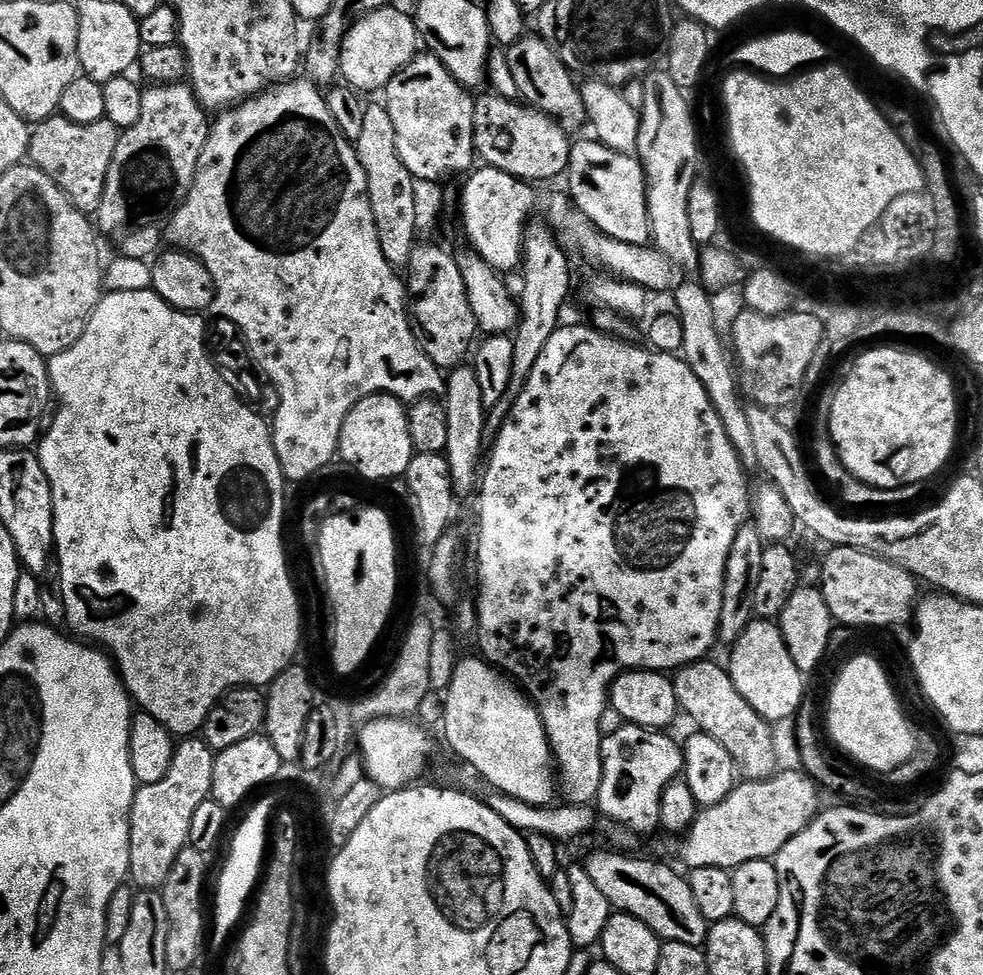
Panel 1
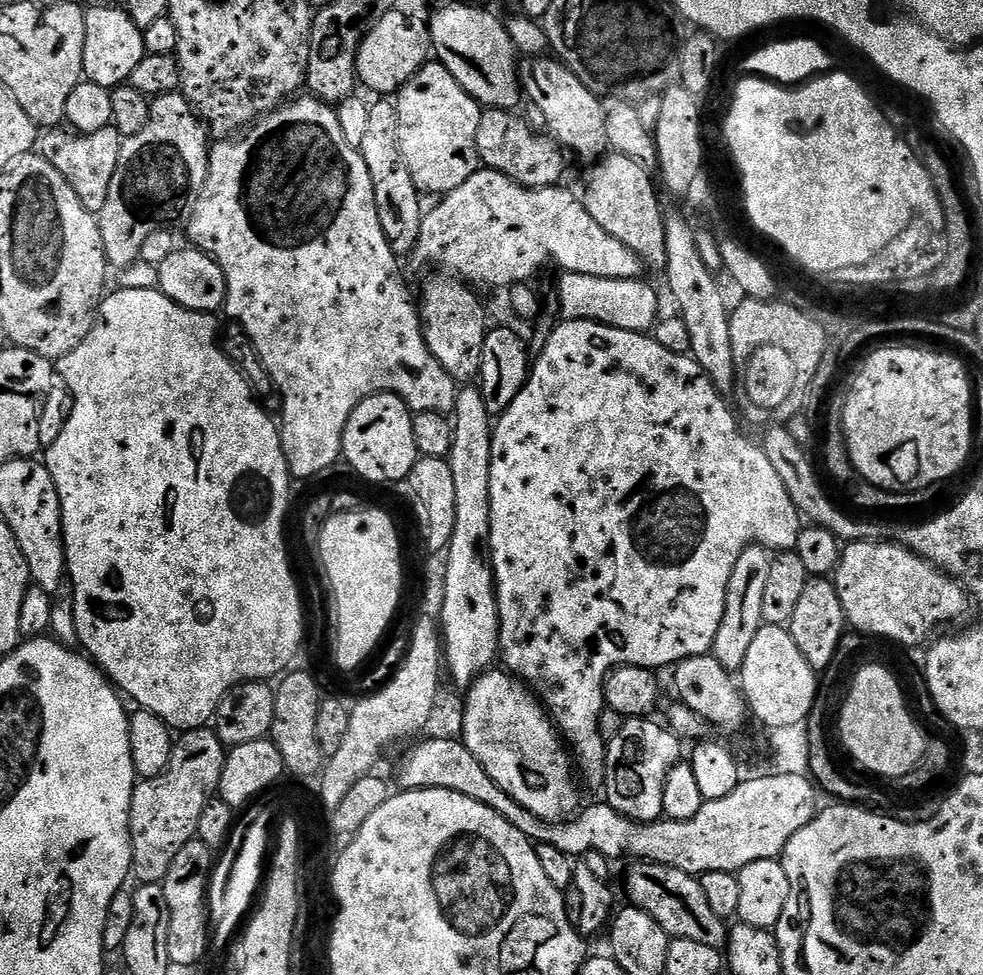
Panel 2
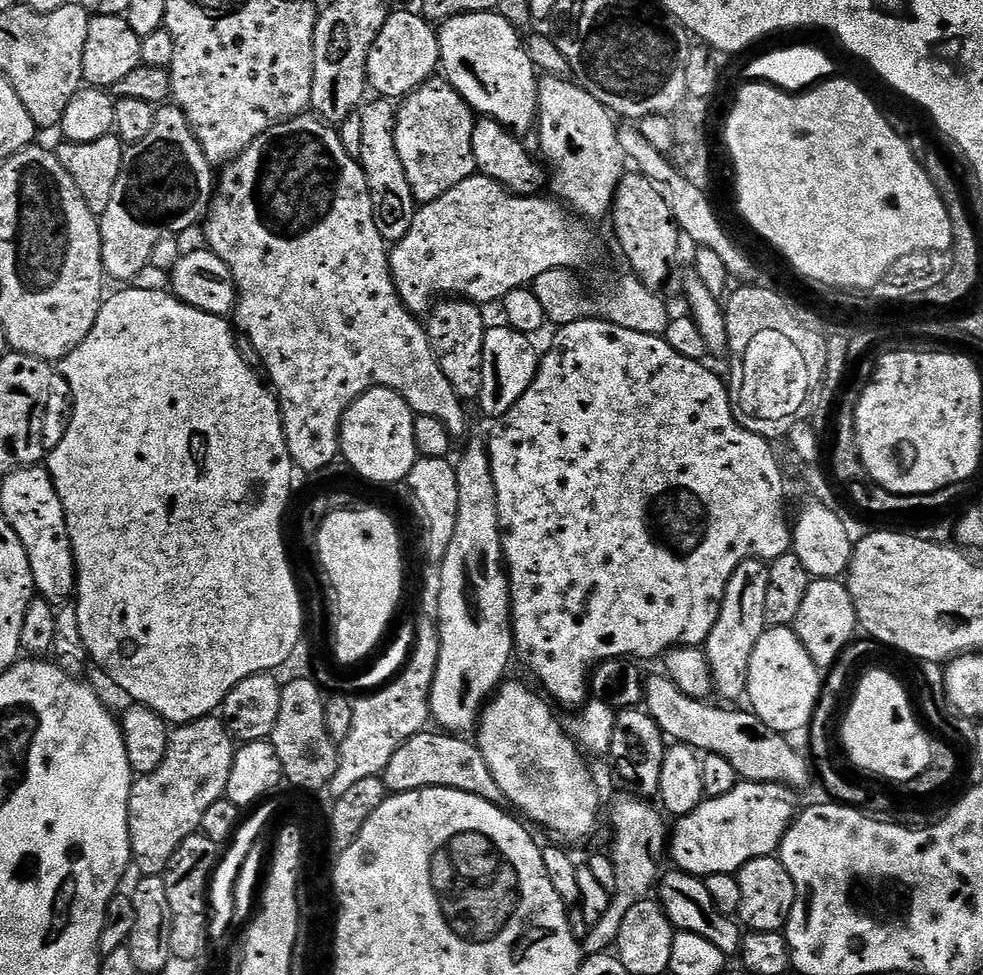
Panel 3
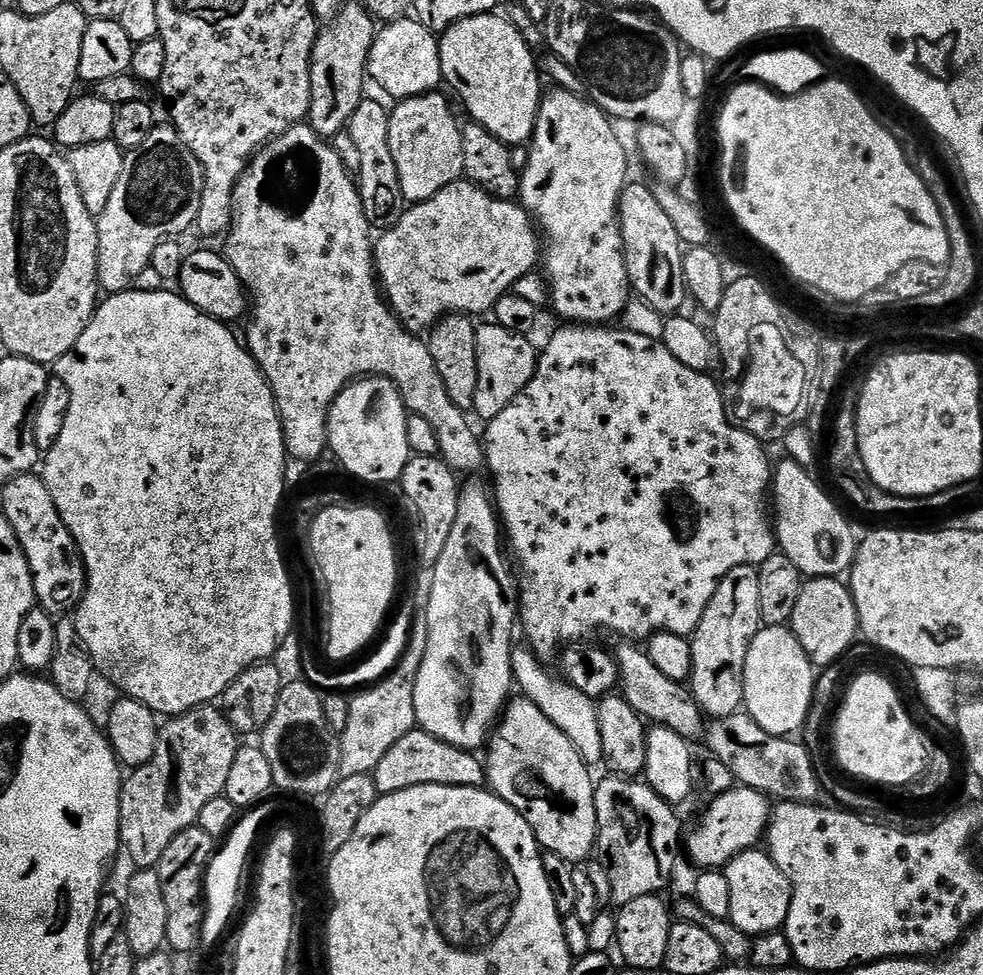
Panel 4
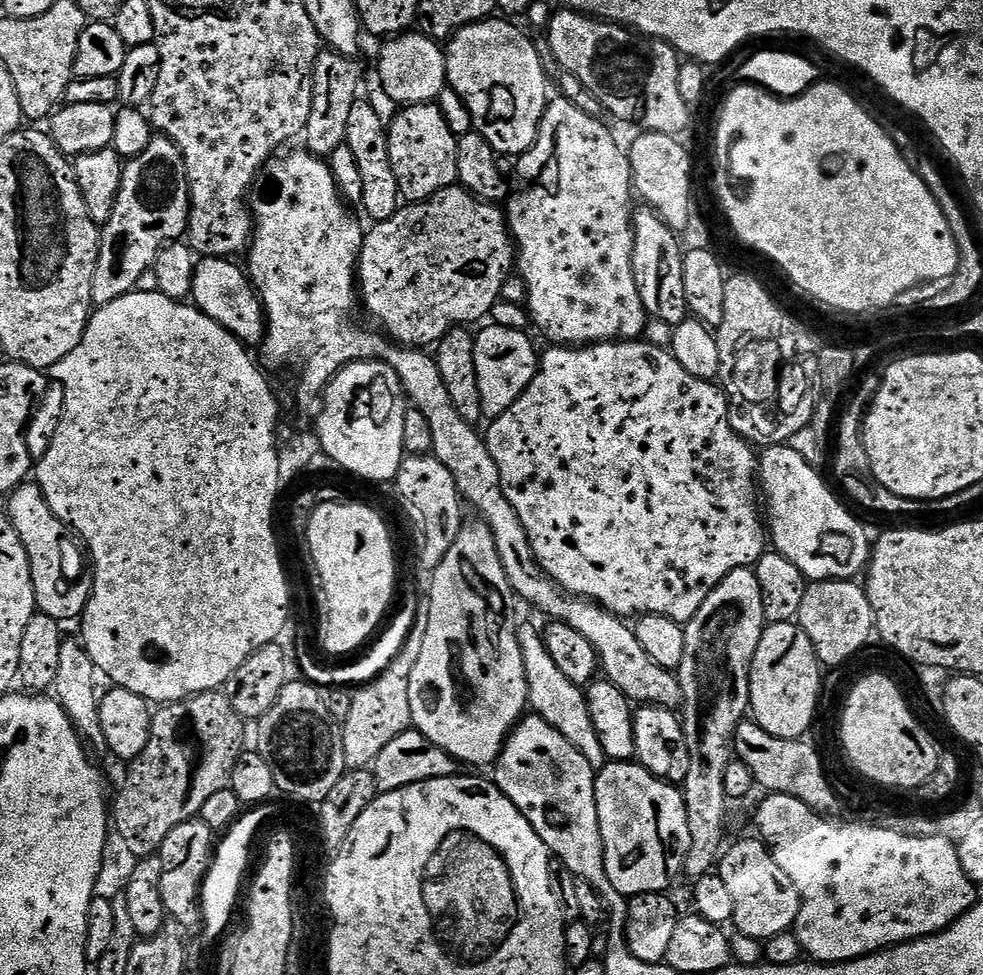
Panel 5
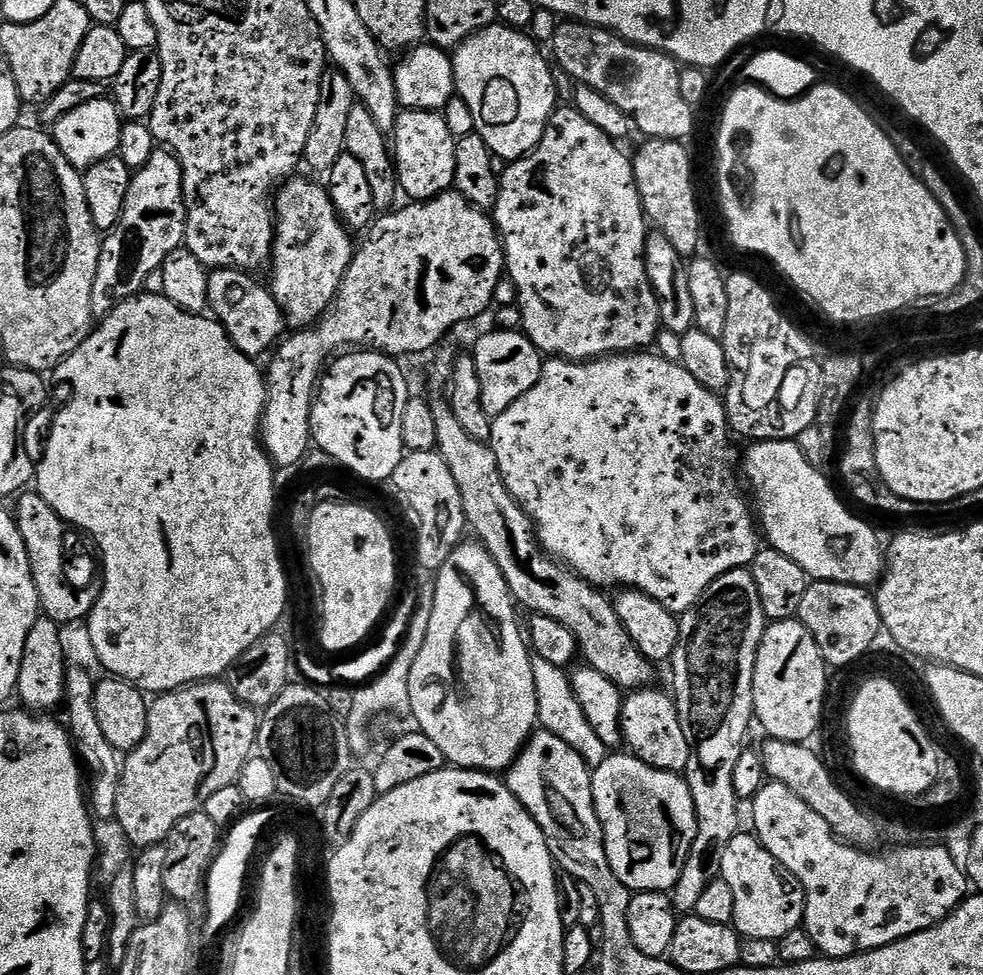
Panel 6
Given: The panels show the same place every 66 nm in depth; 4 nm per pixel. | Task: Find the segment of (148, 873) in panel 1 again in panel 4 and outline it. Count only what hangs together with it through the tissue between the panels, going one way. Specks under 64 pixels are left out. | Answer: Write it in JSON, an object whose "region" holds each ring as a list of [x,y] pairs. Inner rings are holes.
{"region":[[[216,706],[183,712],[161,727],[154,758],[135,769],[129,775],[132,777],[123,781],[120,790],[120,842],[124,850],[130,851],[139,869],[156,868],[162,854],[166,854],[166,846],[170,846],[170,842],[174,842],[182,830],[193,827],[199,821],[202,806],[224,795],[226,778],[230,778],[230,766],[234,766],[236,752],[242,746],[241,741],[236,740],[239,740],[238,733]]]}

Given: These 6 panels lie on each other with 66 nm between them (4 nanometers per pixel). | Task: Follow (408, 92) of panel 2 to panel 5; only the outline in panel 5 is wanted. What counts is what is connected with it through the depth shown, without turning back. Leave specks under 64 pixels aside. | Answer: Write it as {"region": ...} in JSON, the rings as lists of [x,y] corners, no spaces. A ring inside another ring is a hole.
{"region":[[[439,103],[409,104],[387,125],[388,153],[394,174],[400,183],[400,195],[405,201],[428,200],[444,188],[451,188],[458,180],[457,133],[452,133]]]}

